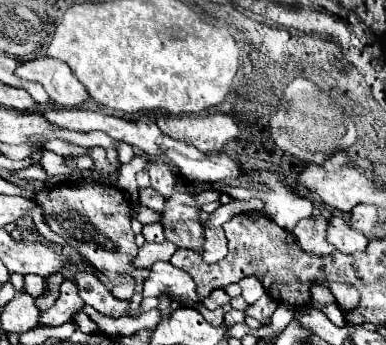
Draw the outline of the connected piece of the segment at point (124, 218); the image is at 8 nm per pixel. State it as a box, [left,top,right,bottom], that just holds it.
[33,183,137,285]

